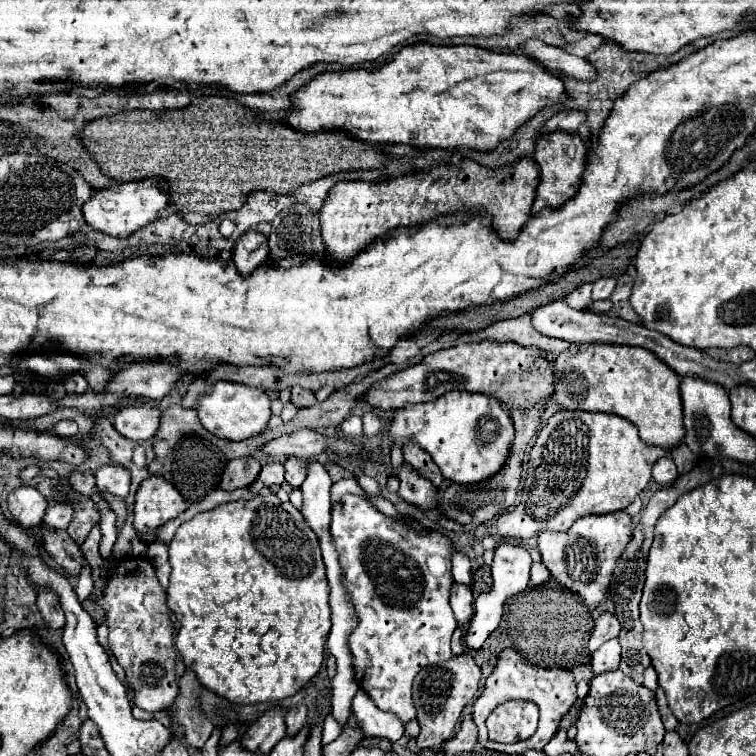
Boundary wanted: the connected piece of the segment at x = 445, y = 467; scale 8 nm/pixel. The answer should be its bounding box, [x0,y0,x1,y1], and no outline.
[389,391,513,483]

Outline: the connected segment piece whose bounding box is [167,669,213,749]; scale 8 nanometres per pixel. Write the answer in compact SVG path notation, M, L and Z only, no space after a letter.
M187 669L187 673L181 677L181 693L175 699L173 707L167 709L167 715L175 713L179 723L185 727L185 741L193 749L201 749L213 733L213 723L201 713L197 705L197 693L199 681L193 671Z

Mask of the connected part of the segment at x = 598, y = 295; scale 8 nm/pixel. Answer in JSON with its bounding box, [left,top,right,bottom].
[593,277,617,301]

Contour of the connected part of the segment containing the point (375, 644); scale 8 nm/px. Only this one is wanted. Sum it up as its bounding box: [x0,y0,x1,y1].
[331,495,457,723]

